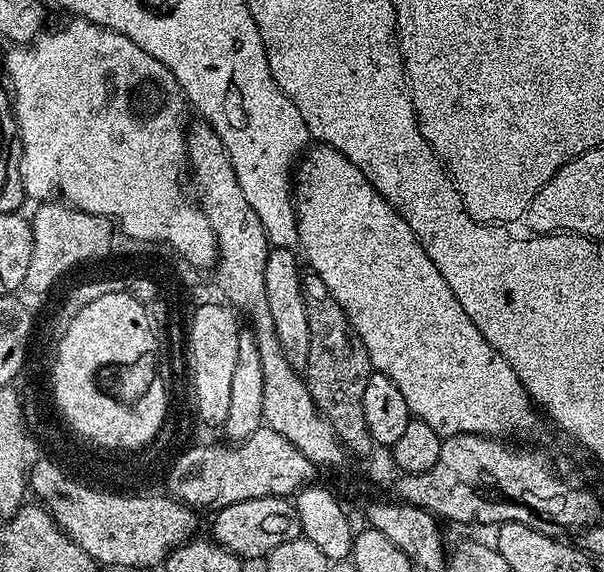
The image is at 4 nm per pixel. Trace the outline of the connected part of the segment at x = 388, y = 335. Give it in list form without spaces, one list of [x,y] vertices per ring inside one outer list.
[[[331,157],[332,159],[308,158],[301,158],[294,171],[298,247],[302,252],[303,262],[305,264],[308,262],[307,266],[311,271],[318,273],[318,277],[322,277],[322,282],[325,283],[326,289],[330,289],[334,301],[338,301],[338,305],[342,305],[350,325],[358,333],[362,345],[366,345],[366,353],[373,368],[377,372],[385,374],[398,387],[399,392],[406,399],[406,405],[409,406],[411,414],[417,419],[426,421],[426,425],[430,425],[430,429],[434,429],[434,433],[438,433],[441,437],[449,435],[512,437],[508,435],[526,434],[535,425],[537,412],[534,410],[533,401],[526,393],[522,381],[518,381],[518,373],[514,373],[514,369],[510,369],[504,351],[496,348],[499,346],[493,340],[482,337],[478,325],[474,325],[474,321],[470,321],[468,311],[462,309],[458,297],[454,297],[454,289],[450,289],[450,285],[446,285],[446,280],[442,278],[442,273],[438,273],[435,258],[426,249],[422,249],[418,237],[414,237],[414,229],[410,229],[410,225],[406,225],[406,221],[402,221],[398,212],[380,196],[378,189],[374,189],[374,185],[370,185],[370,181],[364,176],[362,169],[358,169],[358,165],[354,165],[354,161],[339,157]]]

